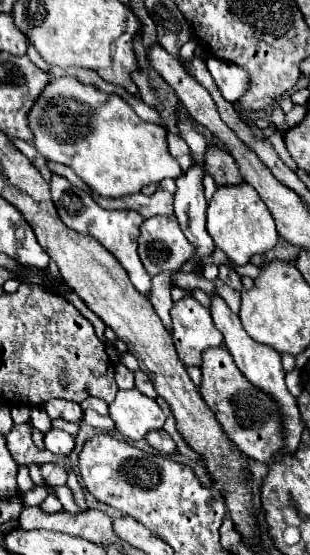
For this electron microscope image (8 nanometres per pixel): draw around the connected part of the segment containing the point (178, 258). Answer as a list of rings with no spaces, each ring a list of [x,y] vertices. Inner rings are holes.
[[[153,216],[153,218],[147,218],[141,224],[139,258],[145,266],[145,270],[149,272],[149,276],[179,270],[189,260],[189,242],[185,240],[183,232],[179,230],[179,224],[177,224],[175,216]]]

